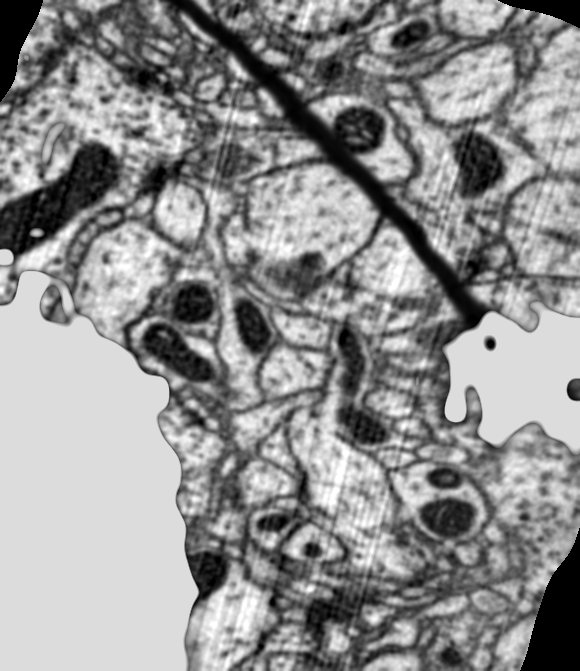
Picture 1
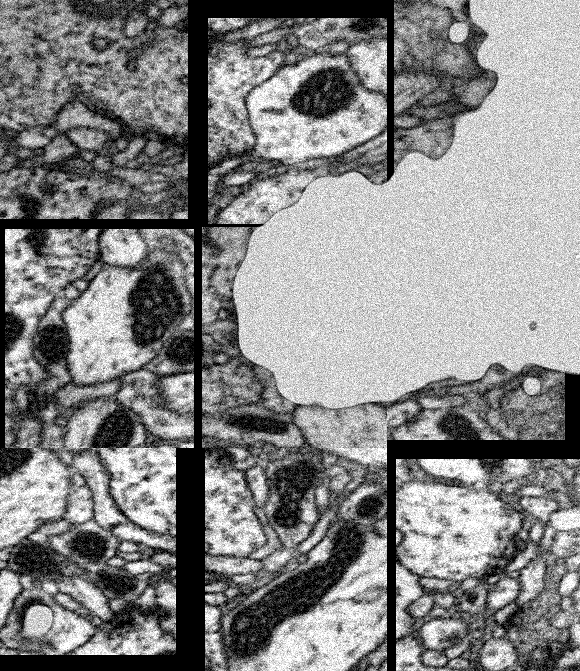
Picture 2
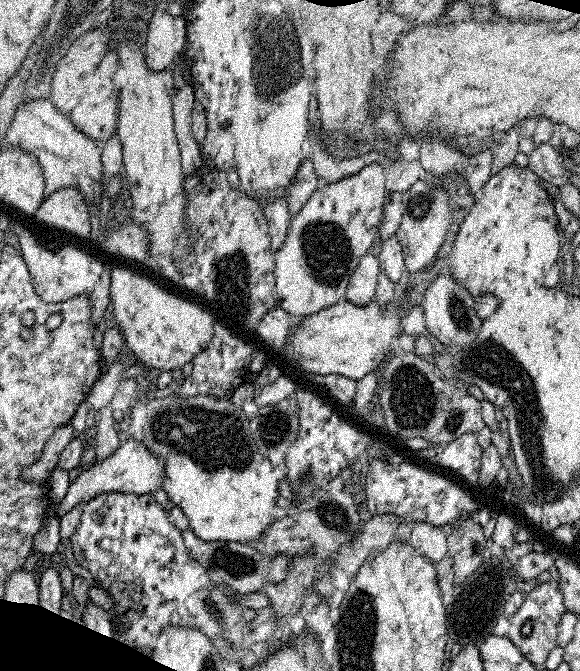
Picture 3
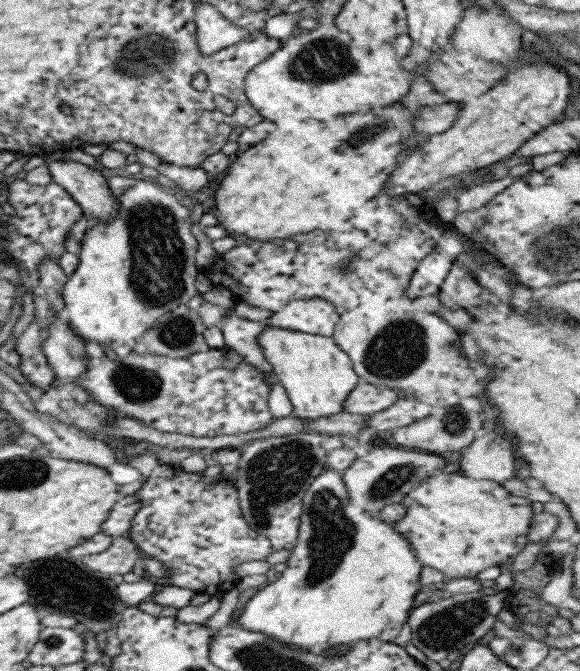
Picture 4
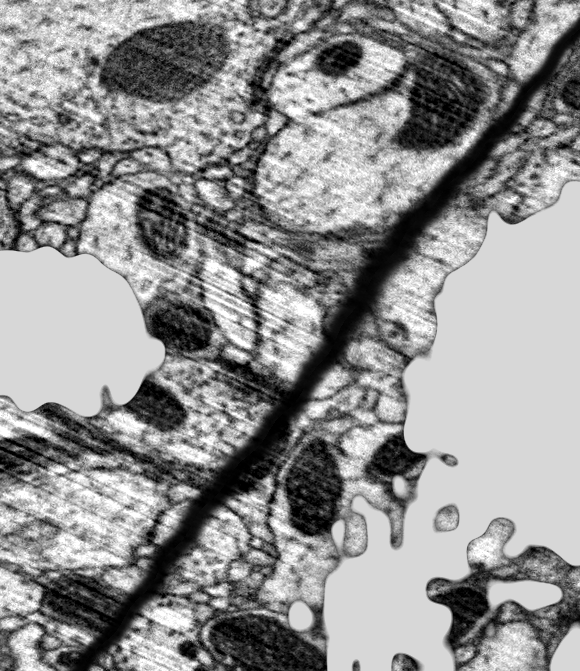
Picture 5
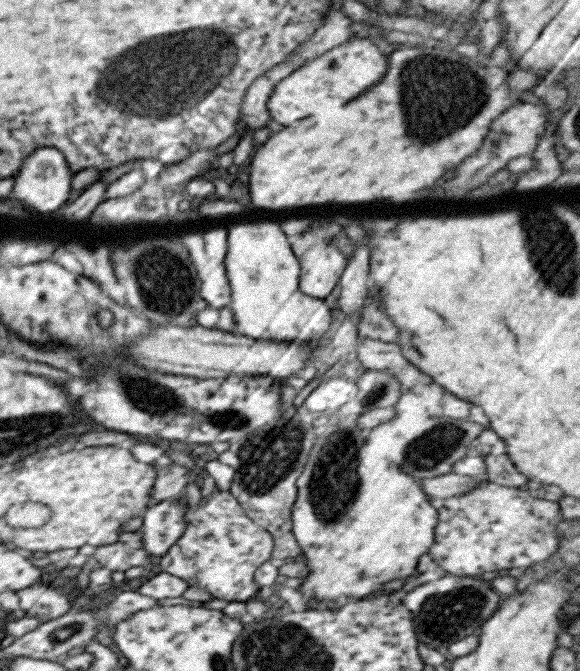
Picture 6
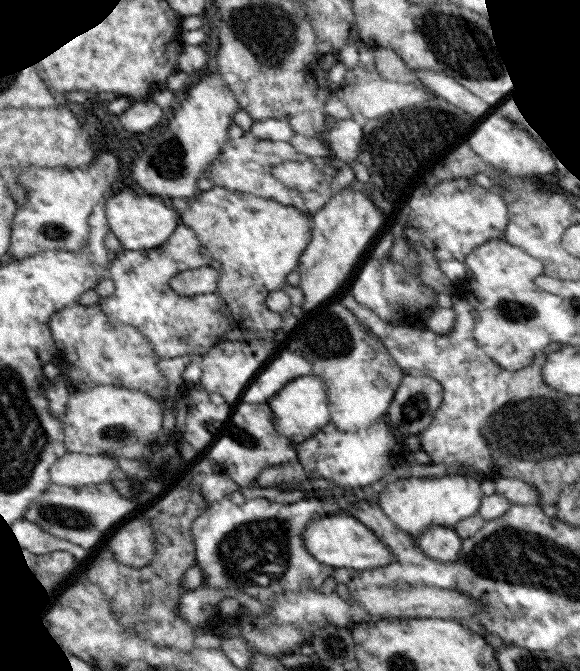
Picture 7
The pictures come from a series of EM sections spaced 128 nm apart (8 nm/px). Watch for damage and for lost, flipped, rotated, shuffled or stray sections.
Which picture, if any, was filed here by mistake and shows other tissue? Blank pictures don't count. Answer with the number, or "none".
7

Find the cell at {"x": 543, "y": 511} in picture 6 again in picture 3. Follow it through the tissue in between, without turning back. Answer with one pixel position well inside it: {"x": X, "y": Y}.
{"x": 509, "y": 240}

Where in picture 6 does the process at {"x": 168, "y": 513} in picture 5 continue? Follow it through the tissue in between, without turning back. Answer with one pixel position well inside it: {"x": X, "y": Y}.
{"x": 171, "y": 479}

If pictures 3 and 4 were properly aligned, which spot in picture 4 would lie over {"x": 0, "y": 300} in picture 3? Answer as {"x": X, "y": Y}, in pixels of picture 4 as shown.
{"x": 226, "y": 41}

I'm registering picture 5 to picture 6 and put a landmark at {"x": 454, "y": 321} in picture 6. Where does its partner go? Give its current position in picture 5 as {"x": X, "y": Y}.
{"x": 428, "y": 320}

